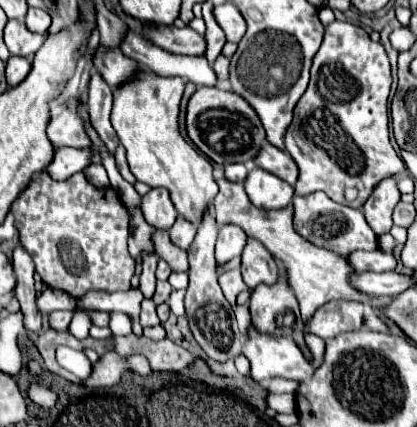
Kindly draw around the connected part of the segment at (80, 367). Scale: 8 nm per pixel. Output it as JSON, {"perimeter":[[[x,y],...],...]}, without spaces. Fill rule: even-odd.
{"perimeter":[[[59,345],[55,355],[57,355],[57,363],[59,363],[63,369],[75,373],[77,377],[85,379],[85,377],[91,373],[91,361],[83,355],[83,351],[77,351],[77,349]]]}

